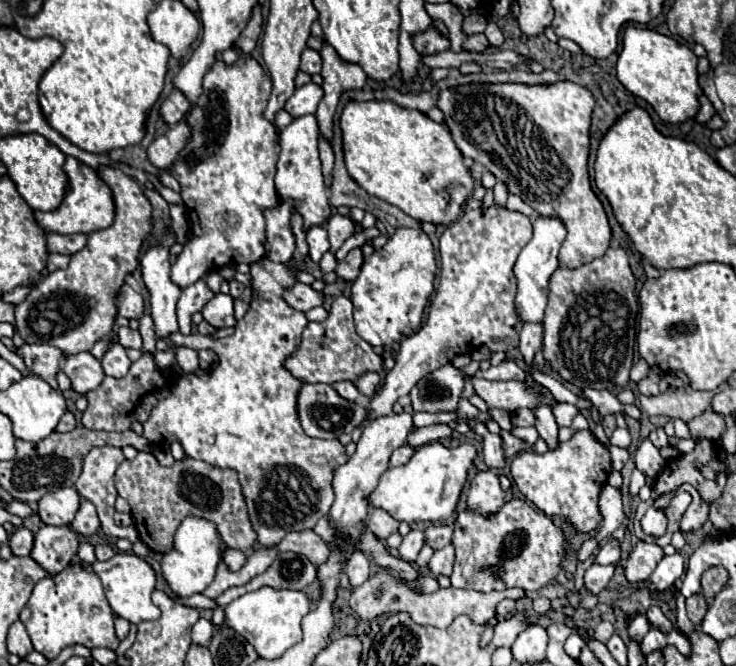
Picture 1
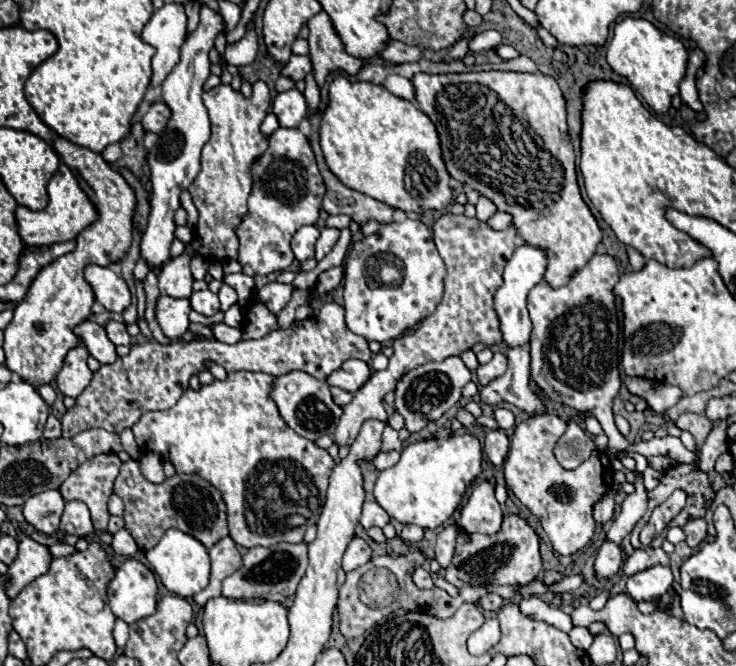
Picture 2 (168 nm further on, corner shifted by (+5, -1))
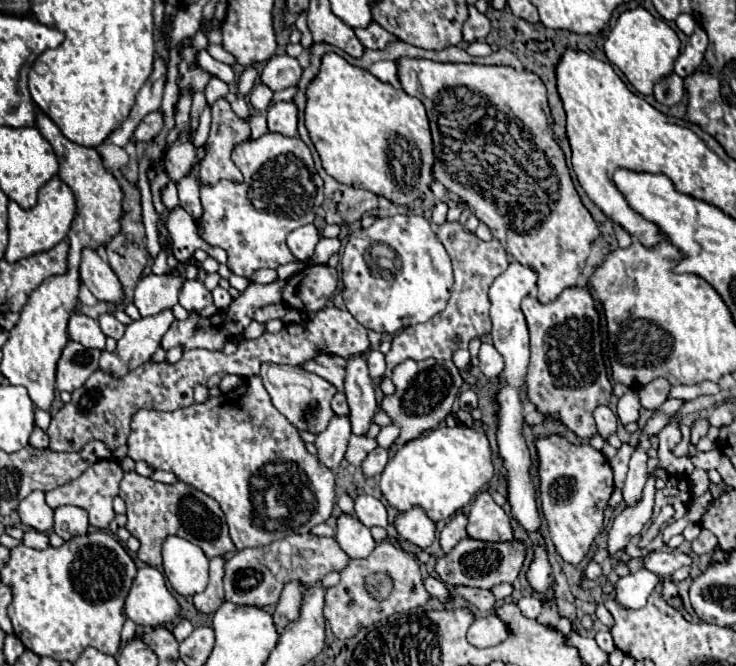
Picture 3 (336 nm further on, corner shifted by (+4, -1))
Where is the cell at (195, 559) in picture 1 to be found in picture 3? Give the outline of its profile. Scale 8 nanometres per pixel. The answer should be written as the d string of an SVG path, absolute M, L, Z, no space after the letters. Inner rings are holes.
M169 536L163 544L163 568L177 594L203 592L209 578L209 560L203 550L185 538Z

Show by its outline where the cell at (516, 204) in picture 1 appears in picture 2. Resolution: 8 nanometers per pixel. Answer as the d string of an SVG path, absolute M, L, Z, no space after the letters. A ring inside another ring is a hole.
M496 212L496 214L488 220L488 224L490 224L492 228L496 228L496 230L504 230L504 228L508 228L508 226L512 224L512 216L510 216L508 212Z

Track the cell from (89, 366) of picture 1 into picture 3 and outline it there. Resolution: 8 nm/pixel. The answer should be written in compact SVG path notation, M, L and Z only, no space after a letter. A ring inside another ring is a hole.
M69 340L67 346L63 348L63 354L61 354L59 362L57 362L57 390L75 392L79 386L83 386L85 380L97 370L99 356L101 356L101 350L97 350L97 348L85 348L83 344Z

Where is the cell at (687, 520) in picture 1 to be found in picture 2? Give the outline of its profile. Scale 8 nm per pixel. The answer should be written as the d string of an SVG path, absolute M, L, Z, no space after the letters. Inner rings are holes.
M694 518L694 520L688 520L686 526L682 528L684 534L686 534L686 544L696 548L704 542L706 538L706 520L704 518Z

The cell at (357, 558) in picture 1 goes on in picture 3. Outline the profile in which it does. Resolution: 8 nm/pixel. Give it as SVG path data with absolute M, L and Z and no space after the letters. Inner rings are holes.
M345 512L337 516L335 540L351 558L367 558L375 548L371 530L365 524L361 524L355 516Z

